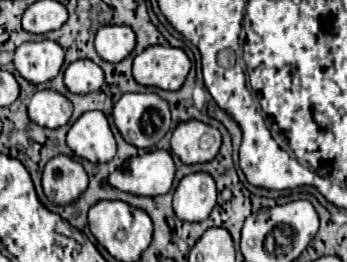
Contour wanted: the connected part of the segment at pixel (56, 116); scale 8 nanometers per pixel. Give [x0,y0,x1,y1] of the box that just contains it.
[28,90,72,128]

